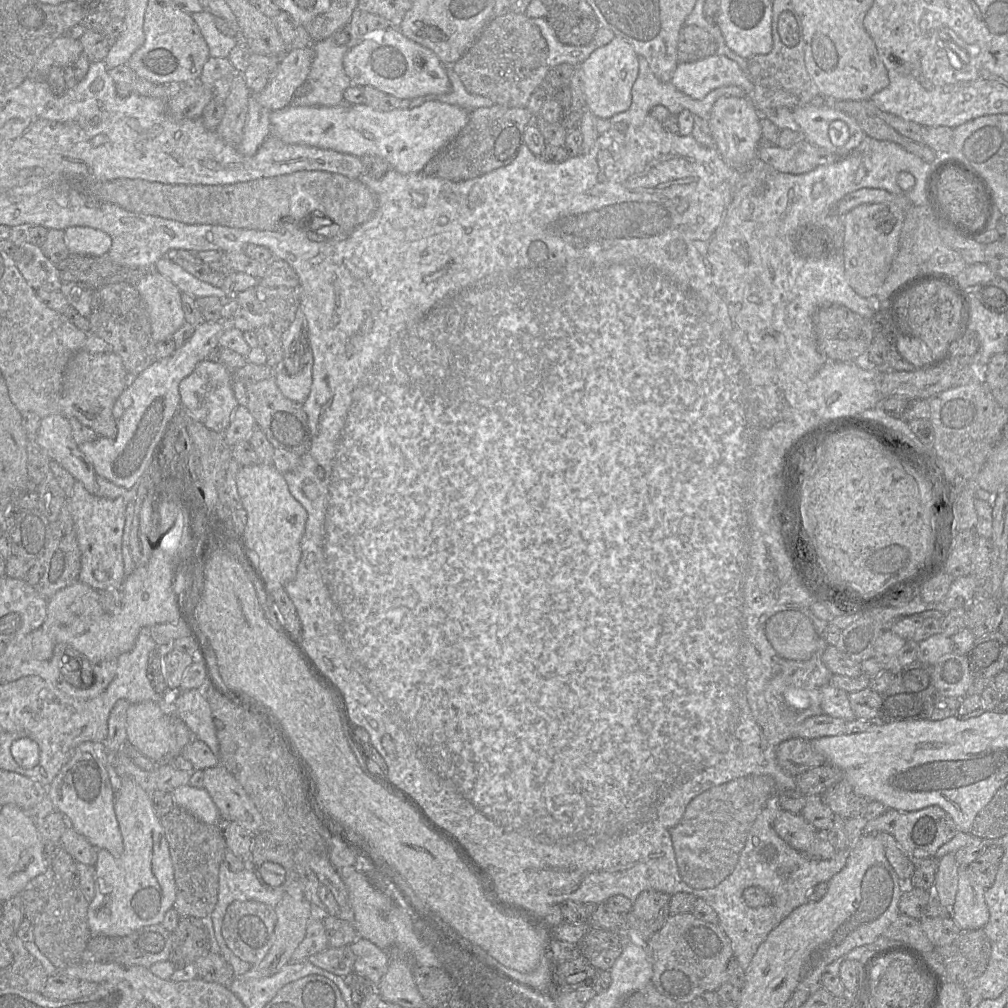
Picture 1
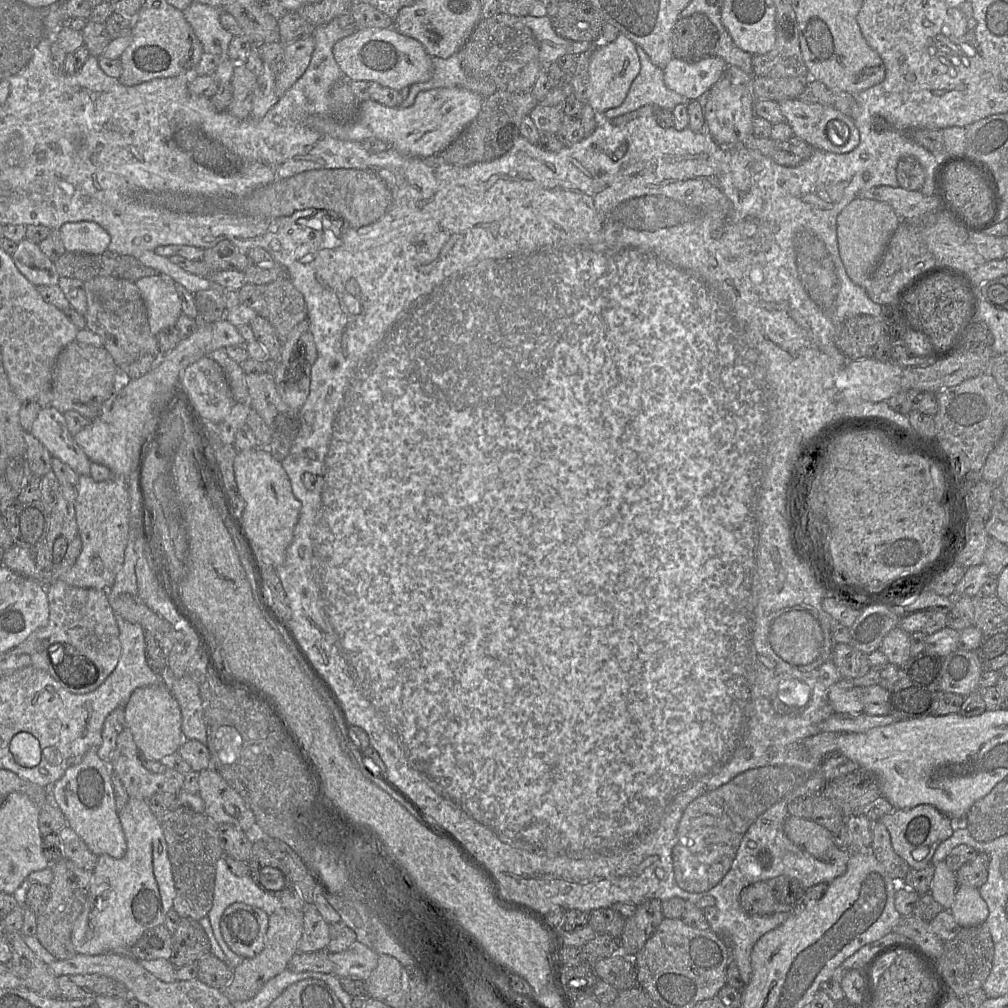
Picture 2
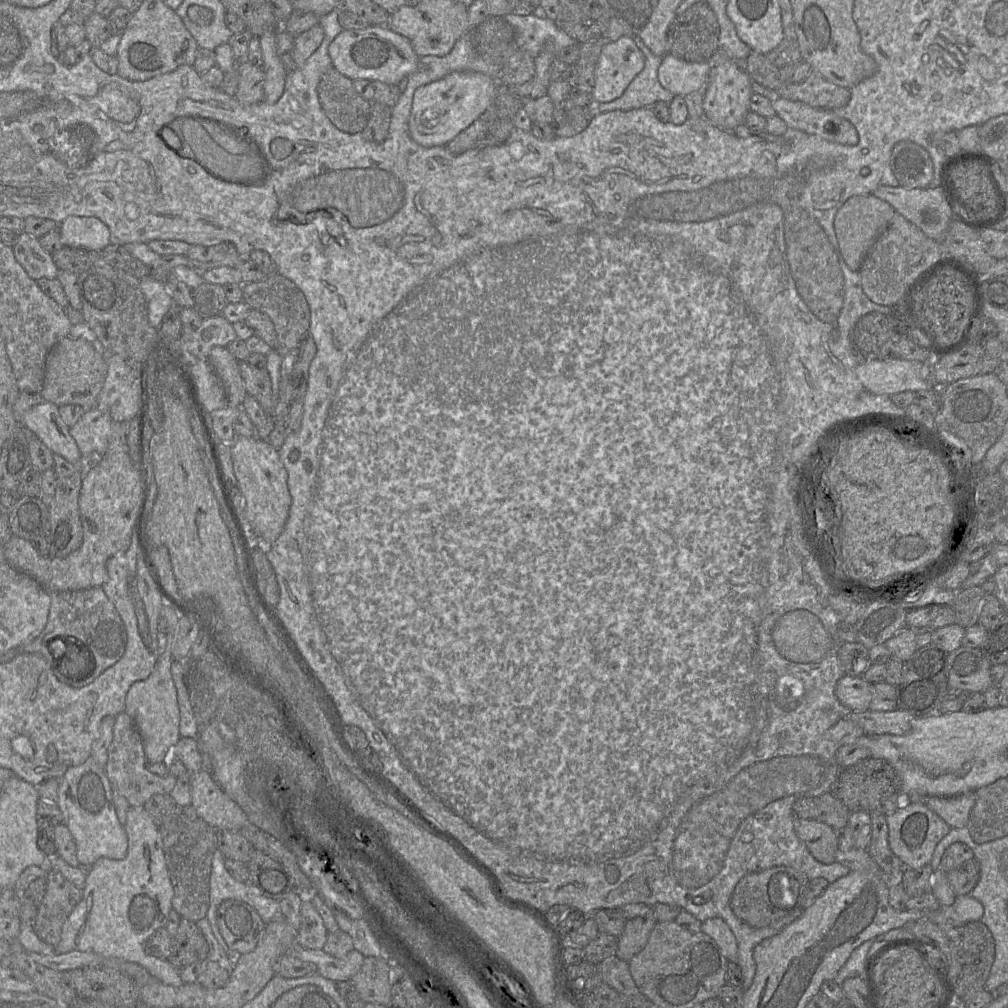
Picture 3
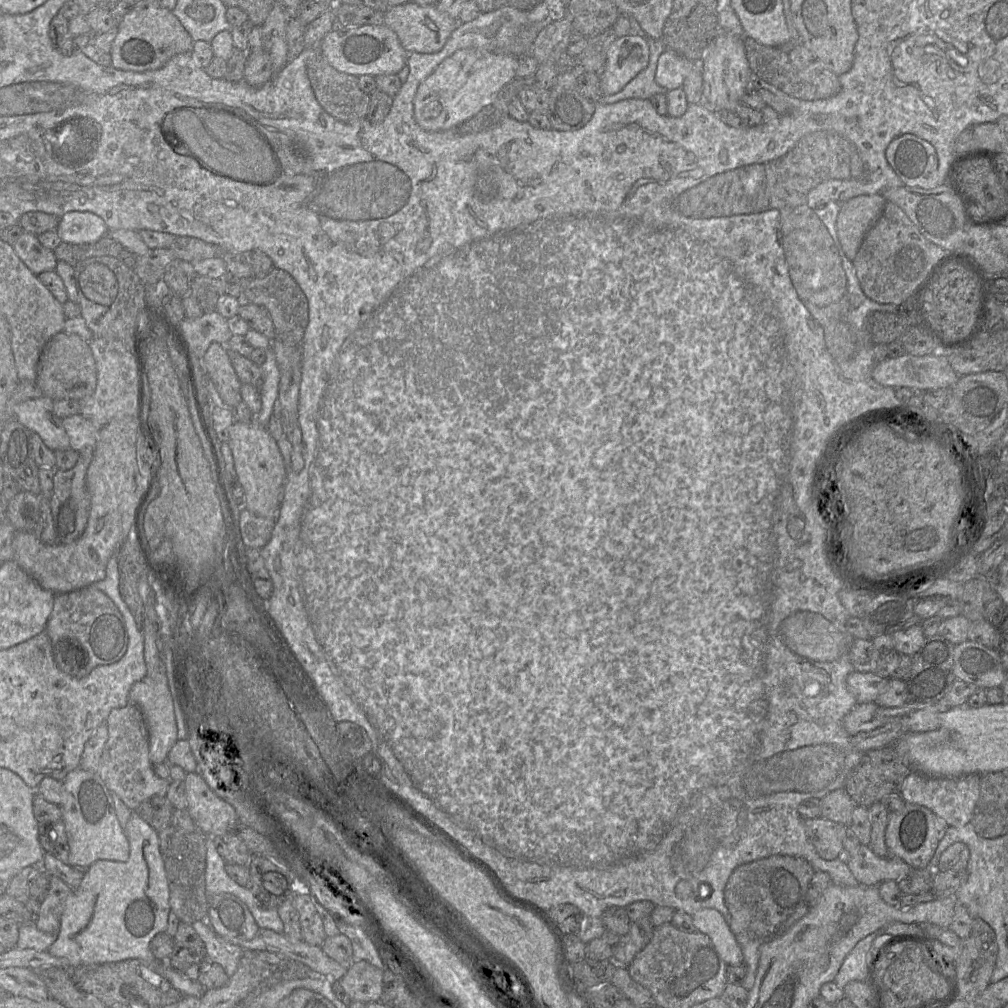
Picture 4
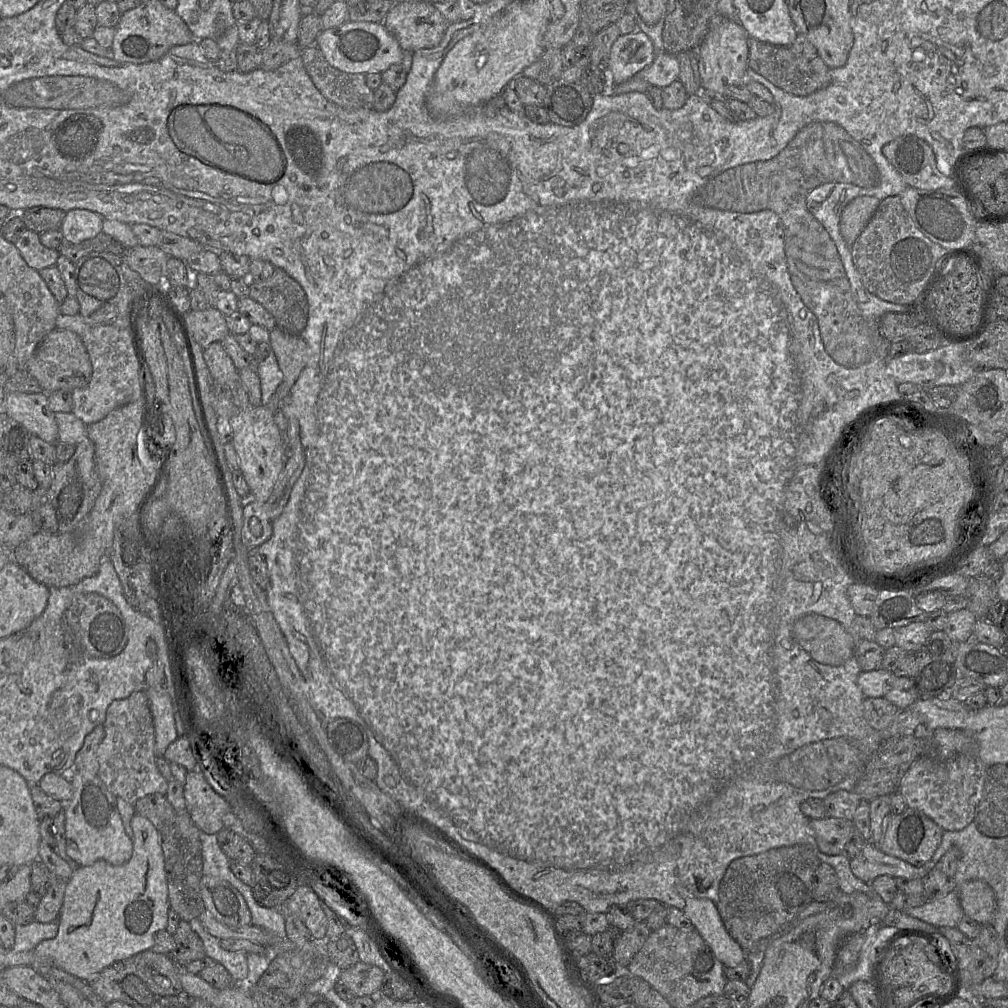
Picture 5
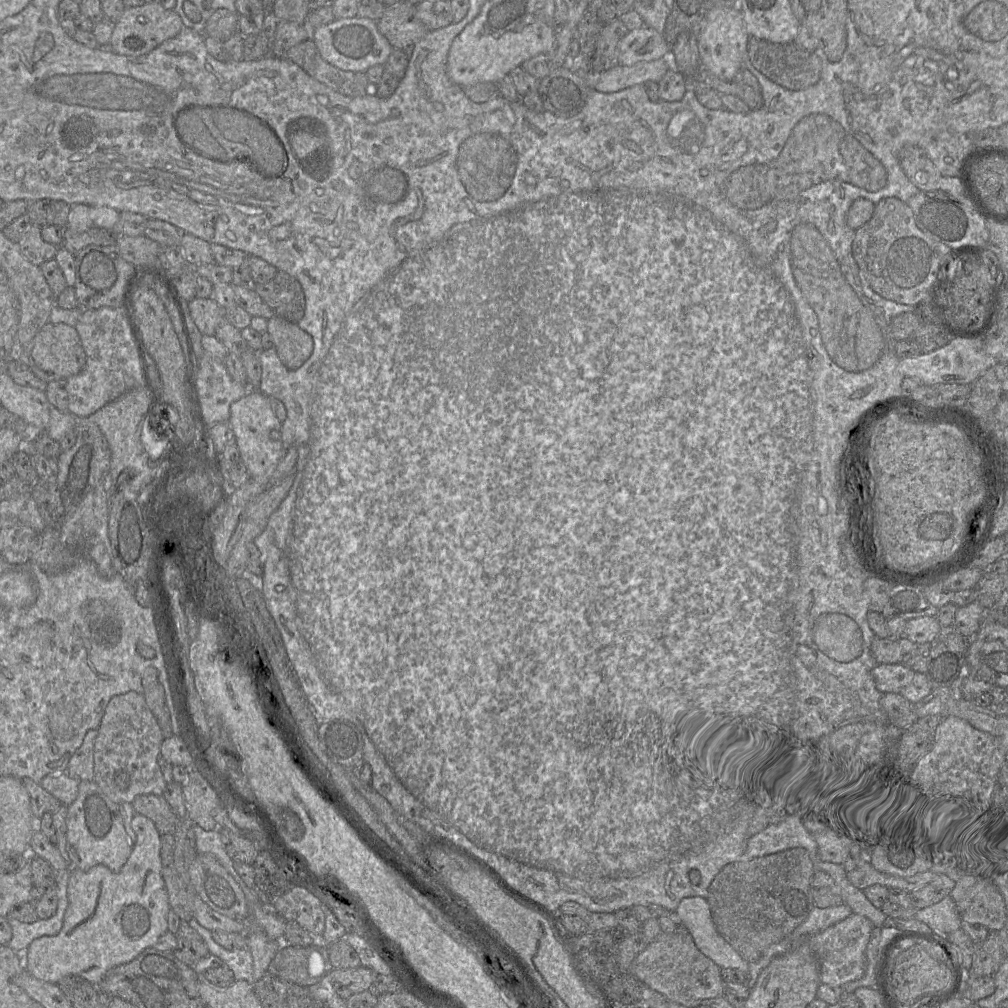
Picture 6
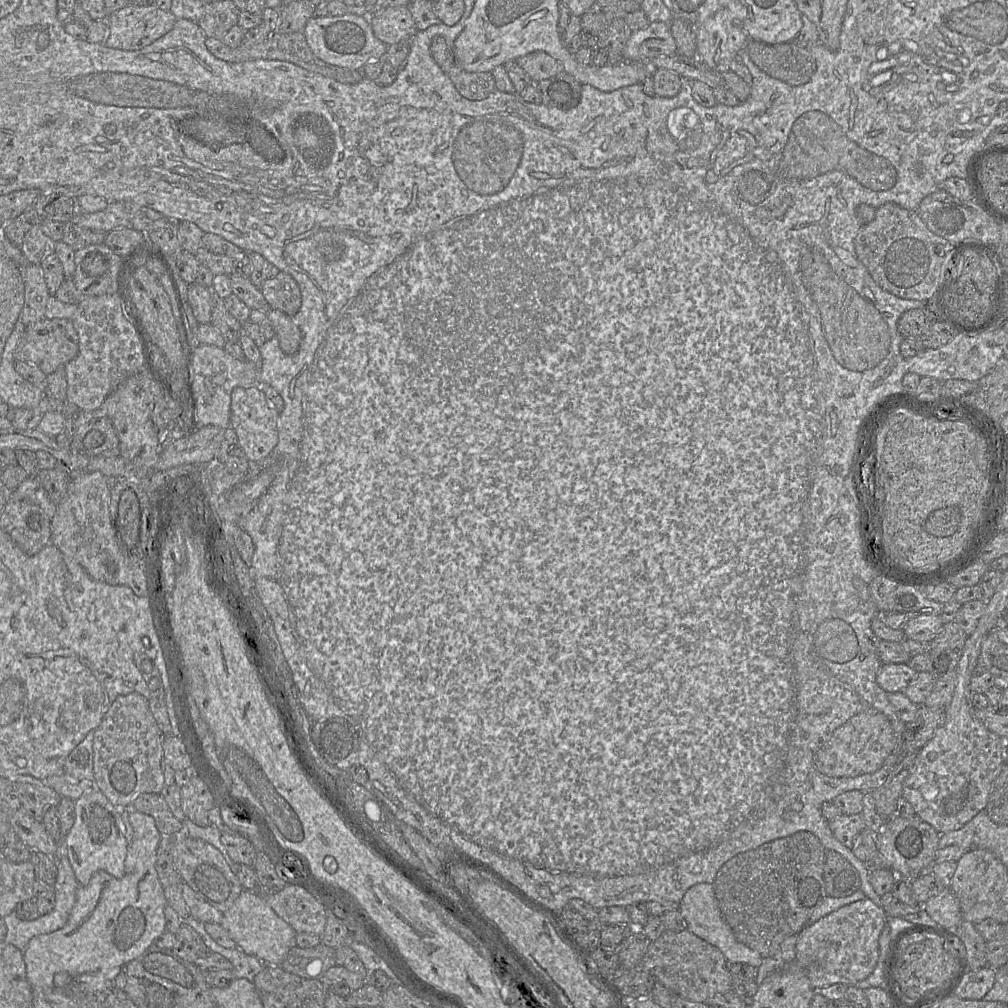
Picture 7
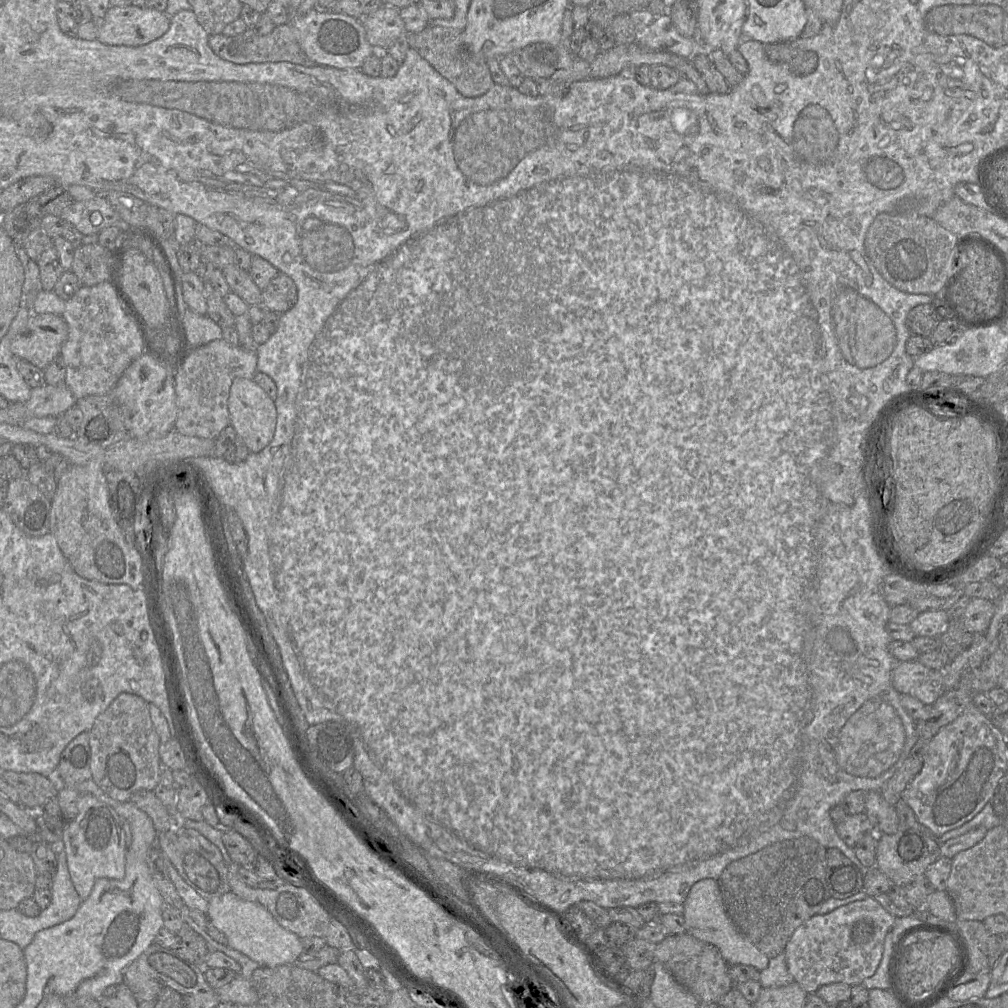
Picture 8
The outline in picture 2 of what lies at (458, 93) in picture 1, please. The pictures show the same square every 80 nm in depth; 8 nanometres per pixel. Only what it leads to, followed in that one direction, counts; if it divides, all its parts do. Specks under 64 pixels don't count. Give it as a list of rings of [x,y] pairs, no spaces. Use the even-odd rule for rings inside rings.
[[[459,51],[447,59],[431,56],[431,63],[433,66],[432,77],[427,82],[411,85],[400,108],[407,109],[411,107],[419,92],[435,88],[461,87],[475,92],[484,98],[491,96],[497,91],[496,86],[473,79],[473,77],[465,73],[461,66]]]

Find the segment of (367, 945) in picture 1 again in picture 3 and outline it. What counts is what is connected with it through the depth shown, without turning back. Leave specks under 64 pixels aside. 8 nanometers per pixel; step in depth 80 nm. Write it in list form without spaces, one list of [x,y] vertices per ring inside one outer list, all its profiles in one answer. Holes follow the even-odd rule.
[[[295,943],[291,953],[316,965],[317,973],[335,982],[350,980],[361,968],[365,957],[353,949],[344,957],[334,957],[323,949],[307,949]]]

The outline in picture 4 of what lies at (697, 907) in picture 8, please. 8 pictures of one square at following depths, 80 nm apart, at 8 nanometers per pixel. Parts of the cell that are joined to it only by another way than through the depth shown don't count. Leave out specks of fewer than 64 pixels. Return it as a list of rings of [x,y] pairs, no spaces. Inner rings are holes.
[[[703,908],[692,915],[697,931],[707,935],[717,953],[727,965],[743,965],[741,947],[722,914],[712,908]]]

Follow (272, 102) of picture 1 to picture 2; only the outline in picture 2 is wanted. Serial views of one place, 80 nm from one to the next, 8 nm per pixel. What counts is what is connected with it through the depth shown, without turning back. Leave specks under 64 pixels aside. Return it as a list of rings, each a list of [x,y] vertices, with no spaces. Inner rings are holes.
[[[313,35],[285,45],[281,70],[275,78],[276,93],[279,97],[303,75],[310,63],[314,48]]]

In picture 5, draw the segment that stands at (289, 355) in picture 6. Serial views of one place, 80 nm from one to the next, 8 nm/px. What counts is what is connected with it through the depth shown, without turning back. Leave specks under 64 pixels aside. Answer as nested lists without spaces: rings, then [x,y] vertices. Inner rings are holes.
[[[278,326],[270,331],[269,343],[282,372],[282,381],[266,405],[274,413],[281,408],[283,399],[289,395],[304,369],[309,348],[301,336],[286,333]]]

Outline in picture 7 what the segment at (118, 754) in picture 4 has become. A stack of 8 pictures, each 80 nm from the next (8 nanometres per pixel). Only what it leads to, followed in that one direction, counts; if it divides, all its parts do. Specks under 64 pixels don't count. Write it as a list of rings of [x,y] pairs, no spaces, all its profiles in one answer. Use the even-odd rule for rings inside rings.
[[[132,692],[114,700],[94,730],[93,739],[94,783],[111,804],[117,808],[130,809],[140,794],[161,793],[165,786],[160,766],[165,738],[144,696]]]

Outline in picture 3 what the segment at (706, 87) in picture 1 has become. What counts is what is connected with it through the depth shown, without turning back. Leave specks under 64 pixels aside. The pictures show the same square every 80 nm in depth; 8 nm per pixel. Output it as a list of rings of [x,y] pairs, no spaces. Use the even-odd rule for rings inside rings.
[[[666,53],[658,69],[658,80],[674,95],[685,97],[692,92],[703,91],[704,97],[710,69],[710,61],[687,62]]]

